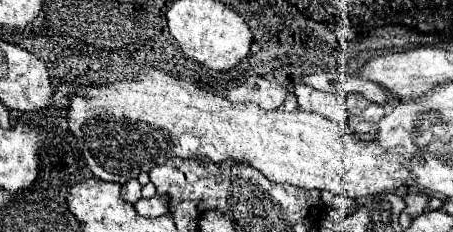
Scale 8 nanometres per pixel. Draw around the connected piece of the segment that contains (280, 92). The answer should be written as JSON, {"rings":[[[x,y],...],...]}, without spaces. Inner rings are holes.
{"rings":[[[249,77],[241,87],[229,89],[225,93],[225,97],[231,101],[255,103],[267,111],[279,109],[287,95],[289,95],[289,89],[279,89],[277,83],[269,83],[269,81],[257,79],[257,77]]]}

